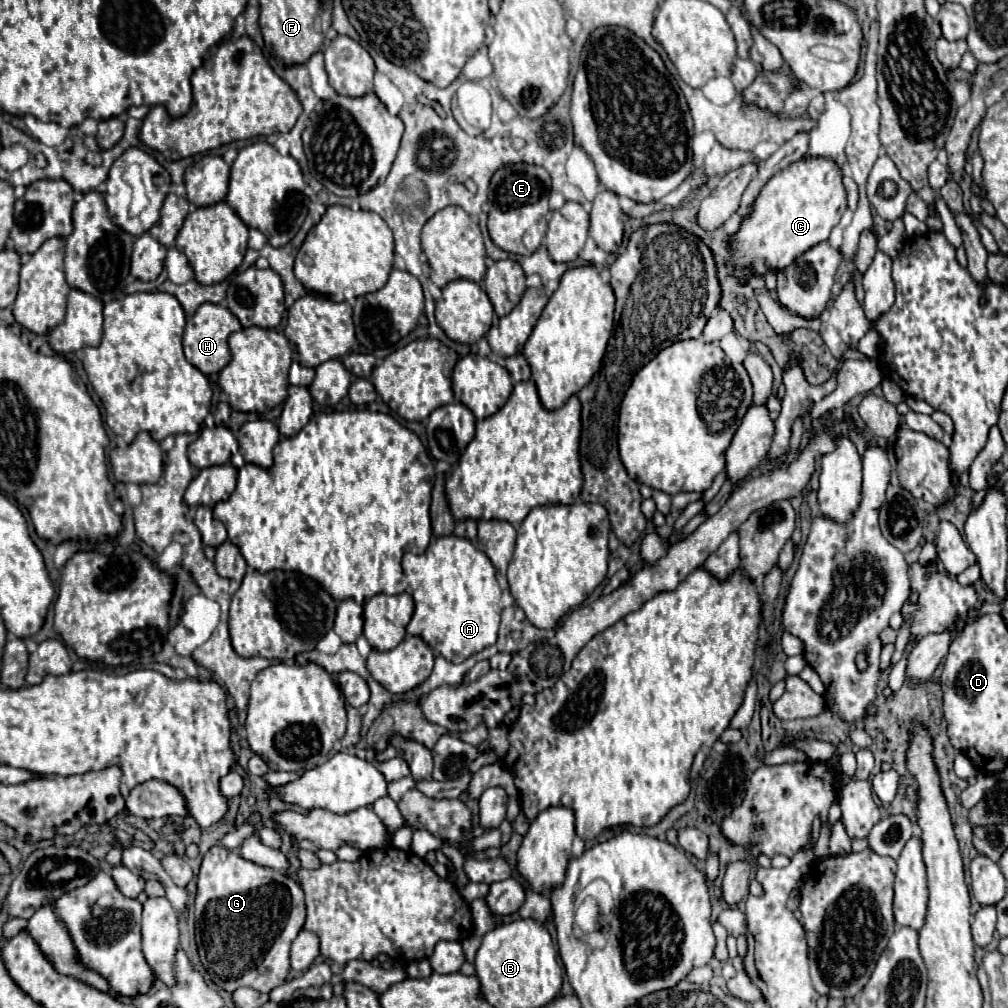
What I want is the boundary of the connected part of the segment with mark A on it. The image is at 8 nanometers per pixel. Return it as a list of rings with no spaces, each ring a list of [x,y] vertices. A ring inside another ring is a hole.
[[[458,535],[436,537],[422,555],[404,553],[402,569],[410,583],[410,593],[414,597],[414,615],[408,623],[406,631],[412,635],[420,635],[432,649],[436,649],[444,659],[452,663],[460,663],[468,659],[472,653],[494,645],[500,627],[500,597],[502,589],[496,581],[496,567],[488,559],[486,553],[476,549],[470,539]]]

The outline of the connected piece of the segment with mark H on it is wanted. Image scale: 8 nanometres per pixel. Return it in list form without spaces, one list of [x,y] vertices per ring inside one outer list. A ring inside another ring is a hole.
[[[214,303],[200,305],[198,311],[192,317],[188,317],[186,331],[184,331],[184,353],[186,353],[188,363],[192,363],[204,375],[218,373],[230,361],[228,337],[230,337],[230,333],[240,331],[240,329],[242,329],[240,321],[236,321],[236,317],[226,307],[214,305]]]

